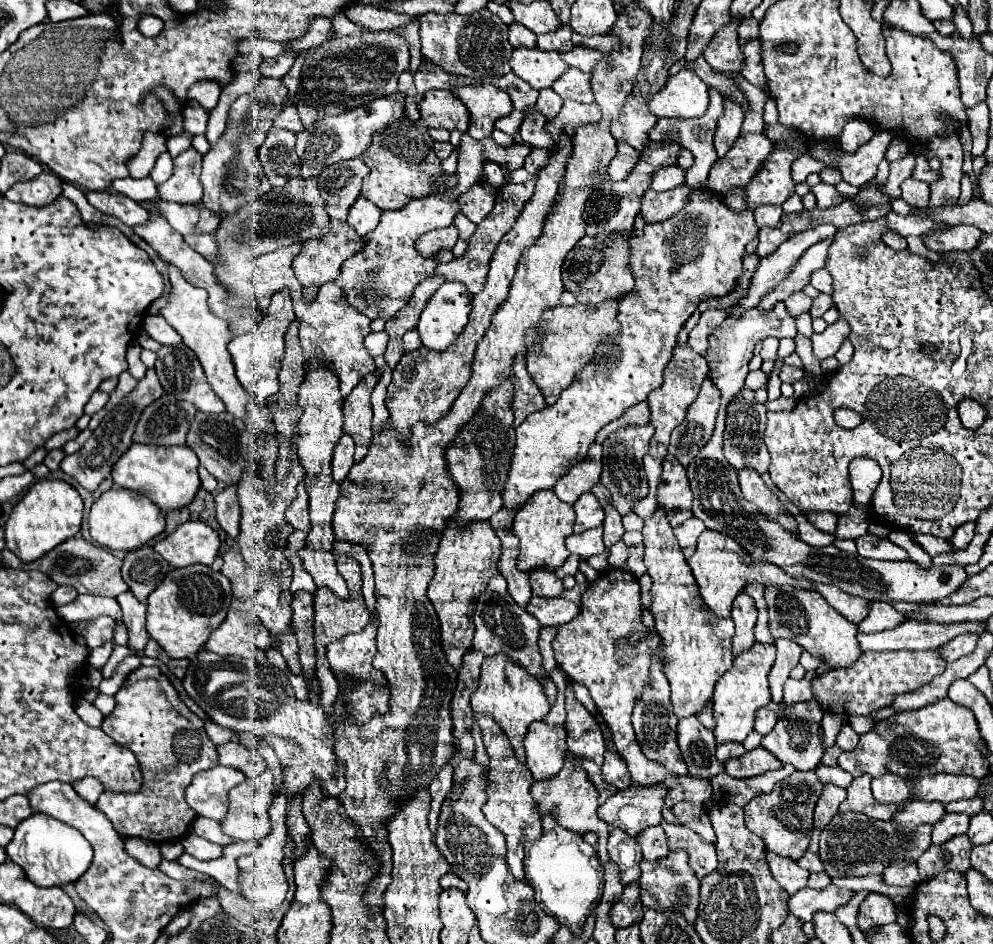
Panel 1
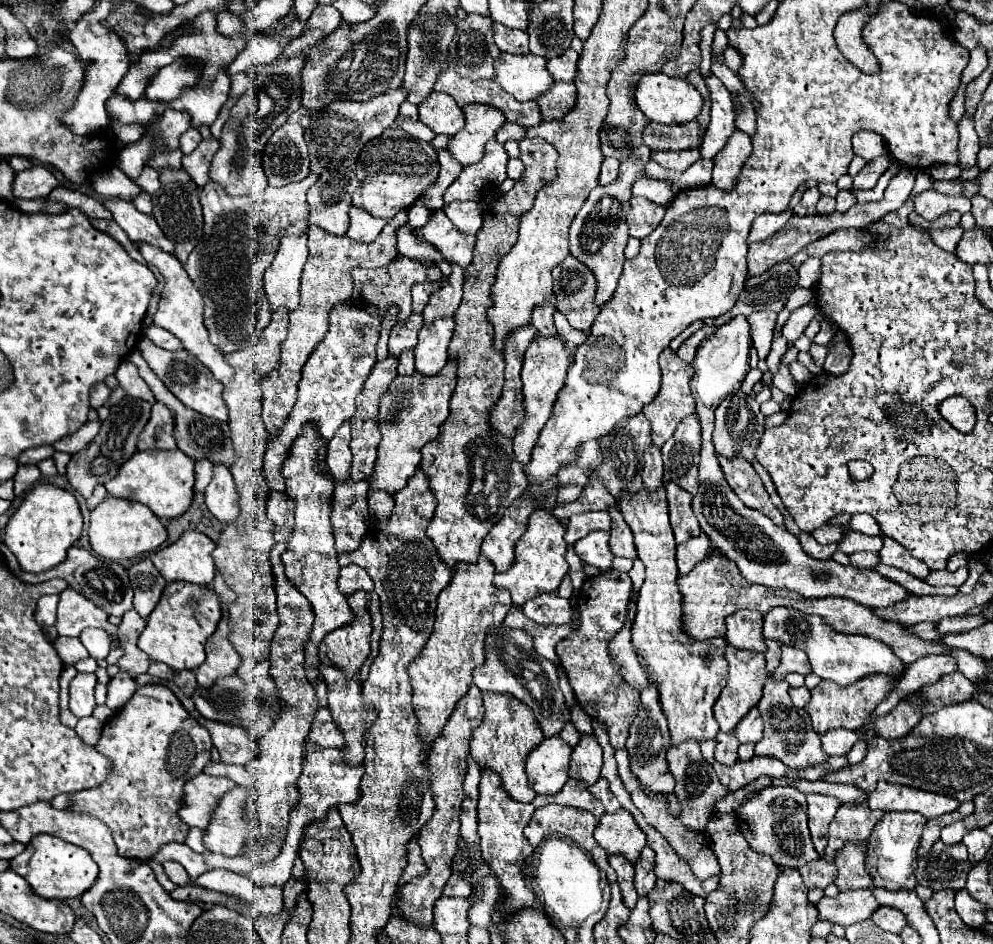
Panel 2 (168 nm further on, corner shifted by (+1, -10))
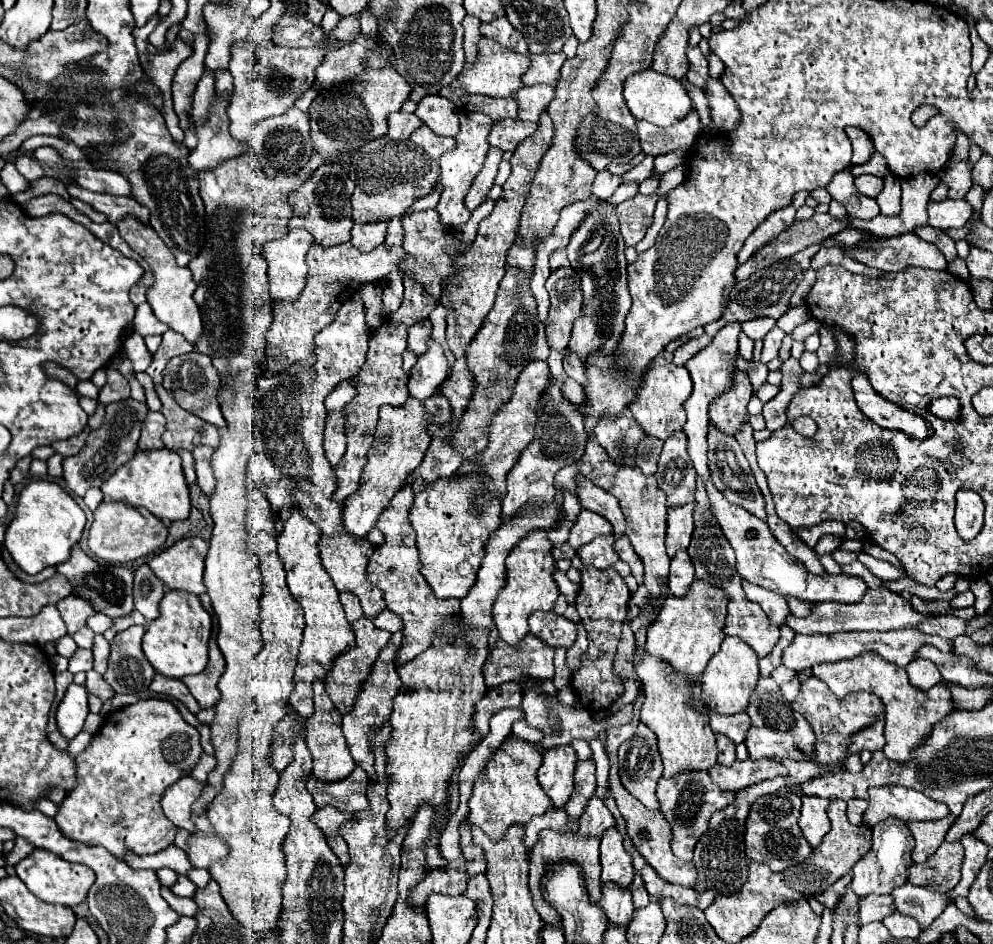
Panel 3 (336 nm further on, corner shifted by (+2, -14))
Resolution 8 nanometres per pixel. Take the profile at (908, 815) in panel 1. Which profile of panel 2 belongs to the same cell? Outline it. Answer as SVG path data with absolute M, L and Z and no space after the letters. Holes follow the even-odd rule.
M886 812L882 816L882 820L874 826L872 834L868 836L866 870L872 878L872 886L886 890L910 890L918 884L914 872L917 867L916 848L920 842L922 824L926 824L926 818L922 818L922 814Z

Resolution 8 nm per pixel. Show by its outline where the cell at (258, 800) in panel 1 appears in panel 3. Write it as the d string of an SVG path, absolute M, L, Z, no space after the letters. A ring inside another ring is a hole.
M209 806L201 814L193 814L193 822L197 826L197 832L189 838L189 850L187 856L195 868L209 868L213 862L221 862L227 854L227 846L223 838L217 838L217 832L213 826L209 826L207 816Z

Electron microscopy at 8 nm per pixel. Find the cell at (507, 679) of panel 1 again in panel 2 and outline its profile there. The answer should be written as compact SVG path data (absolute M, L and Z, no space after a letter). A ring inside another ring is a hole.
M484 692L482 696L486 714L482 726L474 730L470 754L482 770L492 770L502 778L502 788L512 800L532 802L536 798L536 792L528 784L524 760L544 740L544 734L530 708L524 706L522 702L516 702L516 698L510 698L508 694L490 694L490 692Z

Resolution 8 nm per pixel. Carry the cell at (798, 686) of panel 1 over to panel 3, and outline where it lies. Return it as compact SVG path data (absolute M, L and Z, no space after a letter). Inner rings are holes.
M795 678L795 680L791 680L791 682L787 682L787 684L783 684L783 686L781 686L783 698L785 698L787 702L793 702L793 700L797 700L799 688L801 688L801 682L799 682L797 678Z

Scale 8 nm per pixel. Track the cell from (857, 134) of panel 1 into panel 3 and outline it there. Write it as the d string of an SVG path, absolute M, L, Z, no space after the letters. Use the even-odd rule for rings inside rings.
M873 154L865 164L861 166L851 166L851 174L853 176L861 176L861 174L875 174L875 176L885 176L887 174L887 164L885 158L881 154Z

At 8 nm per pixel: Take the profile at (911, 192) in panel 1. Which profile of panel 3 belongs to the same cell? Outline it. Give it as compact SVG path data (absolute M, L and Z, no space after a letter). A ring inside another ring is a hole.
M941 200L929 202L929 226L935 228L963 228L971 216L971 206L965 200Z

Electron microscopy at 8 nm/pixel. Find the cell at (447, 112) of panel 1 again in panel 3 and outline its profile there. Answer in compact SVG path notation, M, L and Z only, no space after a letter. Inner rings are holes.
M425 96L415 114L439 136L457 136L459 130L459 114L453 102L443 96Z

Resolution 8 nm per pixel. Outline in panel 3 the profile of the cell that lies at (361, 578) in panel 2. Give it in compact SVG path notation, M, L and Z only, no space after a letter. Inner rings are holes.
M339 592L339 598L341 598L341 604L343 604L343 610L345 610L345 618L349 622L355 622L357 618L361 618L361 604L359 604L359 598L355 594L349 594L349 592Z

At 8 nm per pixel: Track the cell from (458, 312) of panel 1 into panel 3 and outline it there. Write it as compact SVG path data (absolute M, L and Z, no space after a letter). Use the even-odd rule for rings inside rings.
M431 338L427 352L417 358L417 364L411 370L409 384L407 384L409 394L419 400L425 400L431 394L435 394L439 384L447 378L447 368L449 368L449 364L447 364L441 344L437 344Z

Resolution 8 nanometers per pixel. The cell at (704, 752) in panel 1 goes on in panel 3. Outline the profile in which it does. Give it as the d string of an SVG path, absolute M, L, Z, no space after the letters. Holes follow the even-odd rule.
M689 770L689 774L675 774L673 778L661 778L657 784L657 798L661 802L659 810L665 814L667 822L673 828L673 840L671 840L673 854L683 862L691 862L693 846L697 844L697 838L701 838L701 834L707 830L709 818L715 812L727 808L735 800L735 794L717 788L707 772Z

